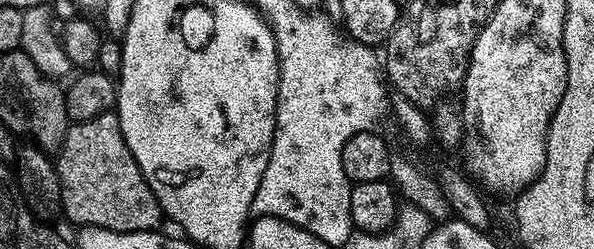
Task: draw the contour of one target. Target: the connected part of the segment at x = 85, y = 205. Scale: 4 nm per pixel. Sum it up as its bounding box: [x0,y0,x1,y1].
[54,113,161,231]

